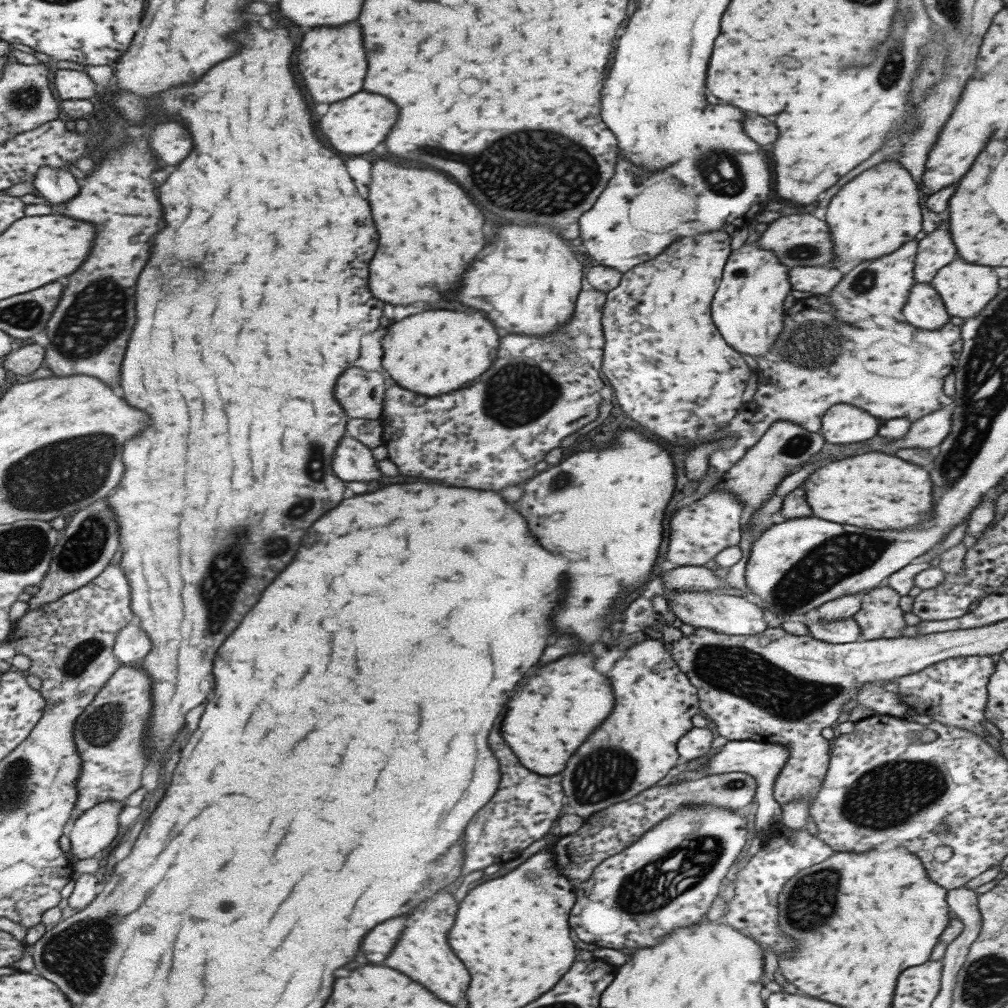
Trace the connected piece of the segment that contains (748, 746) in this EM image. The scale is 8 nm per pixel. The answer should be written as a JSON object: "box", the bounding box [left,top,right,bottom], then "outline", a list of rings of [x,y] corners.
{"box":[699,740,791,834],"outline":[[[731,740],[727,742],[699,772],[701,774],[723,774],[723,772],[743,772],[749,774],[755,784],[755,800],[757,800],[757,810],[755,810],[755,830],[761,834],[771,834],[773,826],[781,820],[781,804],[773,796],[773,784],[777,774],[783,770],[785,762],[789,760],[791,750],[781,744],[761,744],[761,742],[751,742],[751,740]]]}

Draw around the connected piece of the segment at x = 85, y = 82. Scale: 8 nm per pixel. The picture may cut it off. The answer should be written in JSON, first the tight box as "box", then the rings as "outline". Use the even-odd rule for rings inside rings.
{"box":[53,70,95,100],"outline":[[[57,70],[53,76],[53,88],[61,100],[89,100],[95,96],[95,84],[85,72]]]}

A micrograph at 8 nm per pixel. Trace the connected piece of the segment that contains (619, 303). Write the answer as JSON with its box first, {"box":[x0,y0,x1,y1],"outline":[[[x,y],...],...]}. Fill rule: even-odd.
{"box":[601,230,751,446],"outline":[[[723,230],[683,238],[663,250],[653,262],[649,260],[623,272],[617,288],[607,292],[607,302],[601,310],[605,338],[601,372],[613,388],[619,408],[643,430],[673,446],[701,442],[717,430],[721,432],[739,412],[743,390],[751,376],[741,354],[721,340],[709,318],[709,304],[727,256],[729,238]]]}

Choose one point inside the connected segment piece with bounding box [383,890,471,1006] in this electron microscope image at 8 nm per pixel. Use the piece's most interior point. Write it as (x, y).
(421, 953)

